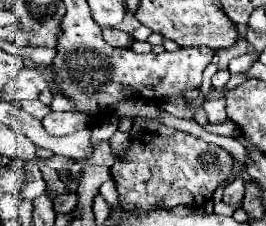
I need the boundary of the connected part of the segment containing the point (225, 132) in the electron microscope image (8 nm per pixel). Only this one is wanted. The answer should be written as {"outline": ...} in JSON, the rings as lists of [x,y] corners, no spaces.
{"outline":[[[228,120],[226,124],[207,125],[203,128],[214,134],[222,134],[222,136],[234,136],[234,138],[240,136],[240,128],[232,120]]]}

